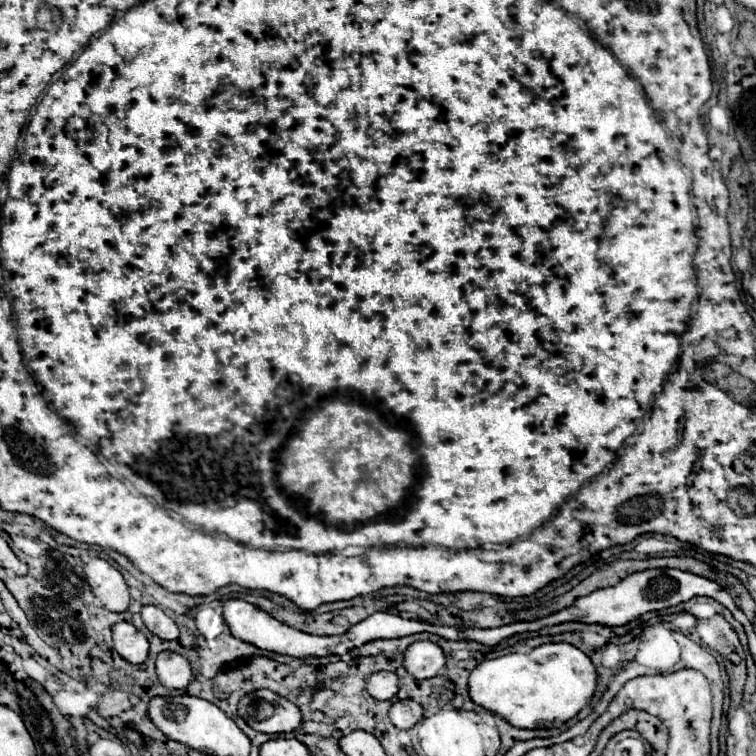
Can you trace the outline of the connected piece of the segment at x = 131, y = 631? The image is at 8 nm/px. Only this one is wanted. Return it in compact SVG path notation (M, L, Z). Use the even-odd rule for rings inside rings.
M128 621L112 625L114 649L130 663L144 663L148 657L148 639Z

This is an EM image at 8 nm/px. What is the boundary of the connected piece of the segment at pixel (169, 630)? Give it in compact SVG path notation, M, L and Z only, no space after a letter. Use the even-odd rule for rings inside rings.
M144 605L142 607L142 621L144 625L154 633L158 635L160 639L166 639L166 641L172 641L178 637L178 627L176 623L156 605Z

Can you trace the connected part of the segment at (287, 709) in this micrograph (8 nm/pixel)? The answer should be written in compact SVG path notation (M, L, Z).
M258 689L244 695L238 703L238 715L260 733L292 733L300 727L300 709L270 689Z

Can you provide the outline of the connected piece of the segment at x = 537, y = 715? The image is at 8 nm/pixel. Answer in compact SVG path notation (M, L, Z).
M546 643L528 655L510 653L498 659L482 661L470 673L470 699L500 715L520 729L550 729L570 721L588 705L596 689L596 669L592 661L568 643Z

